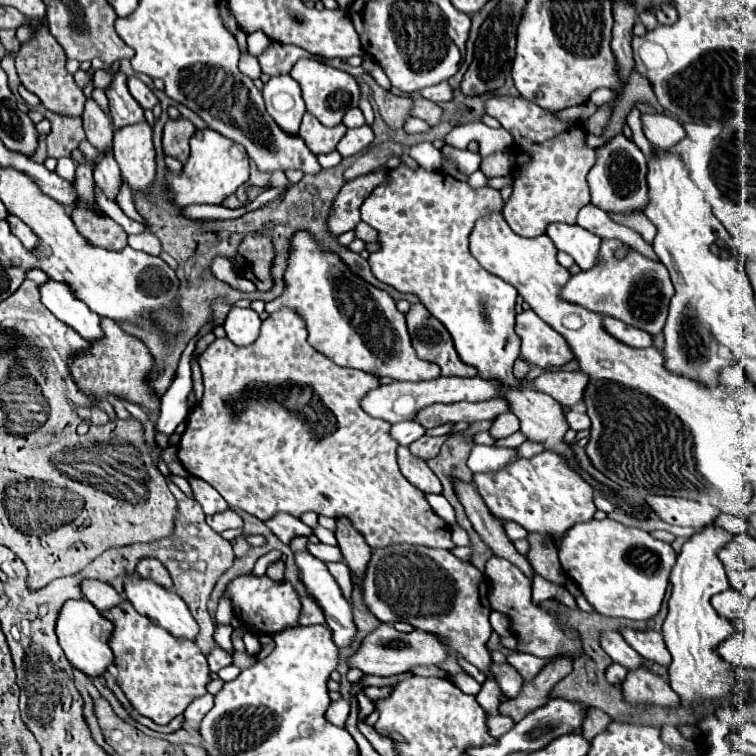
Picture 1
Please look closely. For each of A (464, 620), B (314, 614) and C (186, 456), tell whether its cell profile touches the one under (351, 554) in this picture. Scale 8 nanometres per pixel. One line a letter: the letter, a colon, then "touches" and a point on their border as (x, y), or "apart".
A: touches (367, 566)
B: apart
C: touches (357, 530)

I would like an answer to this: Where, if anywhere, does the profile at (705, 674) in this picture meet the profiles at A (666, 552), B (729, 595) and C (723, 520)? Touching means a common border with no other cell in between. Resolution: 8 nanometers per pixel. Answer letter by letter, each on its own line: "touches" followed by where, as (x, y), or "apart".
A: touches (672, 569)
B: touches (720, 613)
C: touches (723, 528)

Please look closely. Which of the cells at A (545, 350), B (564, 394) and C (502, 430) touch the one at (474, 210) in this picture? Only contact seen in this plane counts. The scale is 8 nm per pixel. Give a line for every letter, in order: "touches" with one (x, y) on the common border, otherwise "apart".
A: touches (517, 335)
B: touches (543, 393)
C: touches (517, 417)

